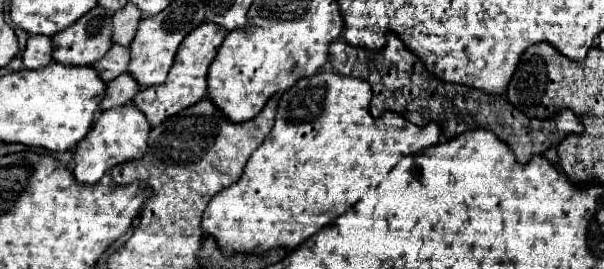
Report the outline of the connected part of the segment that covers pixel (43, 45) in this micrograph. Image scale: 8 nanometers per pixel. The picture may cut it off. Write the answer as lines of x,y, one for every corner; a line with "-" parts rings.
30,36
28,44
26,44
26,50
22,54
24,68
36,70
36,68
48,66
54,60
52,52
54,52
52,38
34,38
34,36

